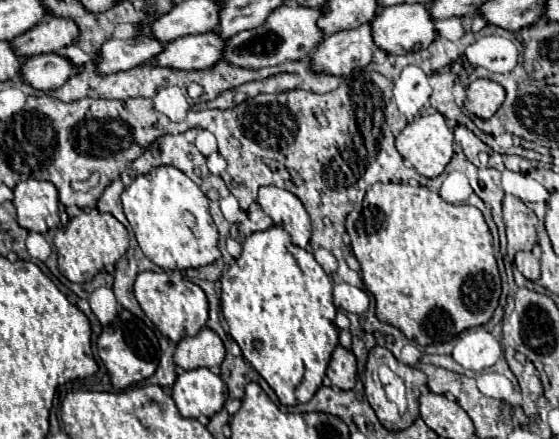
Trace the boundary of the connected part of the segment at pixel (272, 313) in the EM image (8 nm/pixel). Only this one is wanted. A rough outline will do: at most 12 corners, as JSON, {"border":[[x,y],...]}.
{"border":[[272,225],[222,275],[222,315],[282,405],[338,345],[332,277]]}

